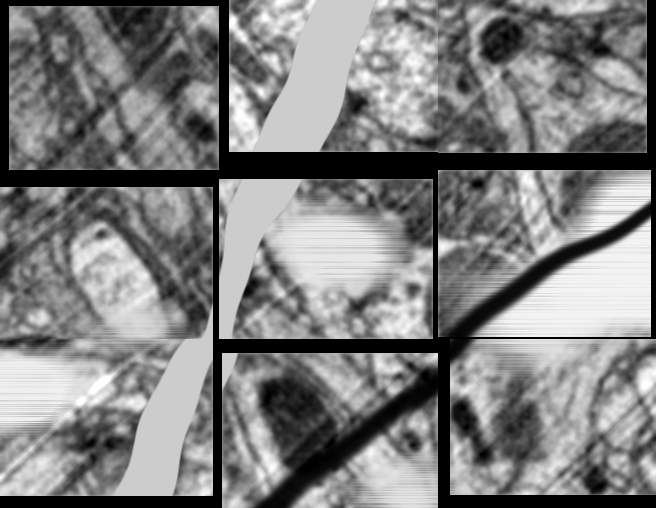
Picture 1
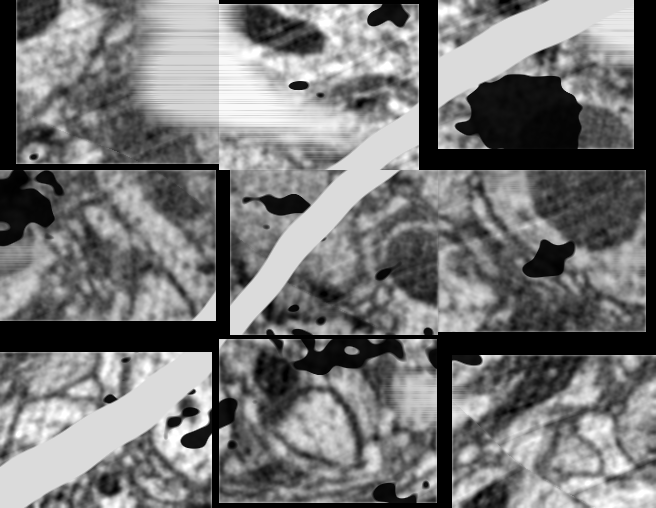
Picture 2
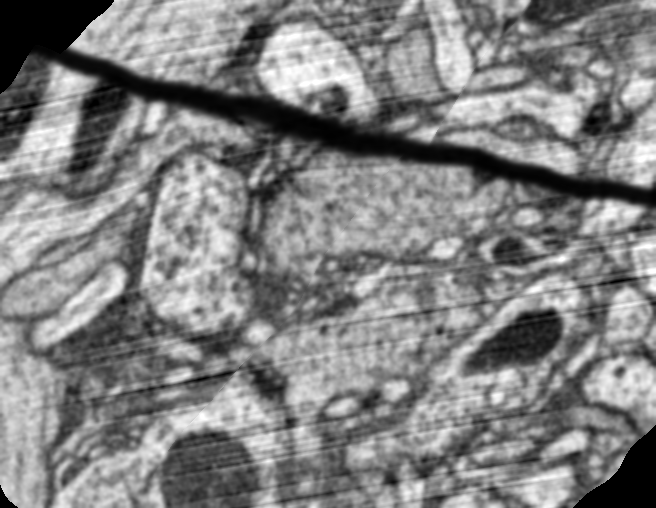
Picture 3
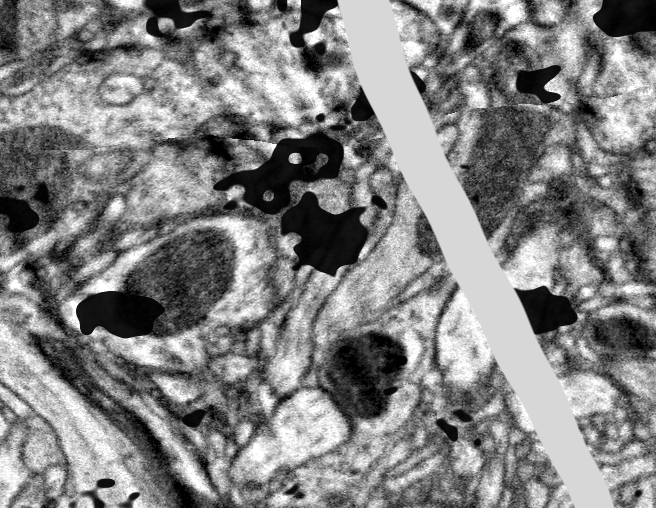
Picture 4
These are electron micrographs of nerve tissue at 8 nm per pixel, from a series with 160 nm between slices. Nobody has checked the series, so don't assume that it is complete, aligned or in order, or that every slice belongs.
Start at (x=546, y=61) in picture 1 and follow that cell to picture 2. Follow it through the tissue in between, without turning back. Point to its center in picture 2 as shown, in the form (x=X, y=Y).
(x=606, y=184)

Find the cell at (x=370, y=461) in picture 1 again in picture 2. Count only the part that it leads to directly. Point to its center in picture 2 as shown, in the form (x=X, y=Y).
(x=319, y=425)

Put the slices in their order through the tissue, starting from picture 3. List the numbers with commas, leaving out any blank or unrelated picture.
3, 2, 4, 1

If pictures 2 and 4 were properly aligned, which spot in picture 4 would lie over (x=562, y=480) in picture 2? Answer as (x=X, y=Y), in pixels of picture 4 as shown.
(x=66, y=477)

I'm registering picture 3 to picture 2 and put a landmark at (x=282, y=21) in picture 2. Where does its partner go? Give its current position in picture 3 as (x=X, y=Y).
(x=501, y=361)

